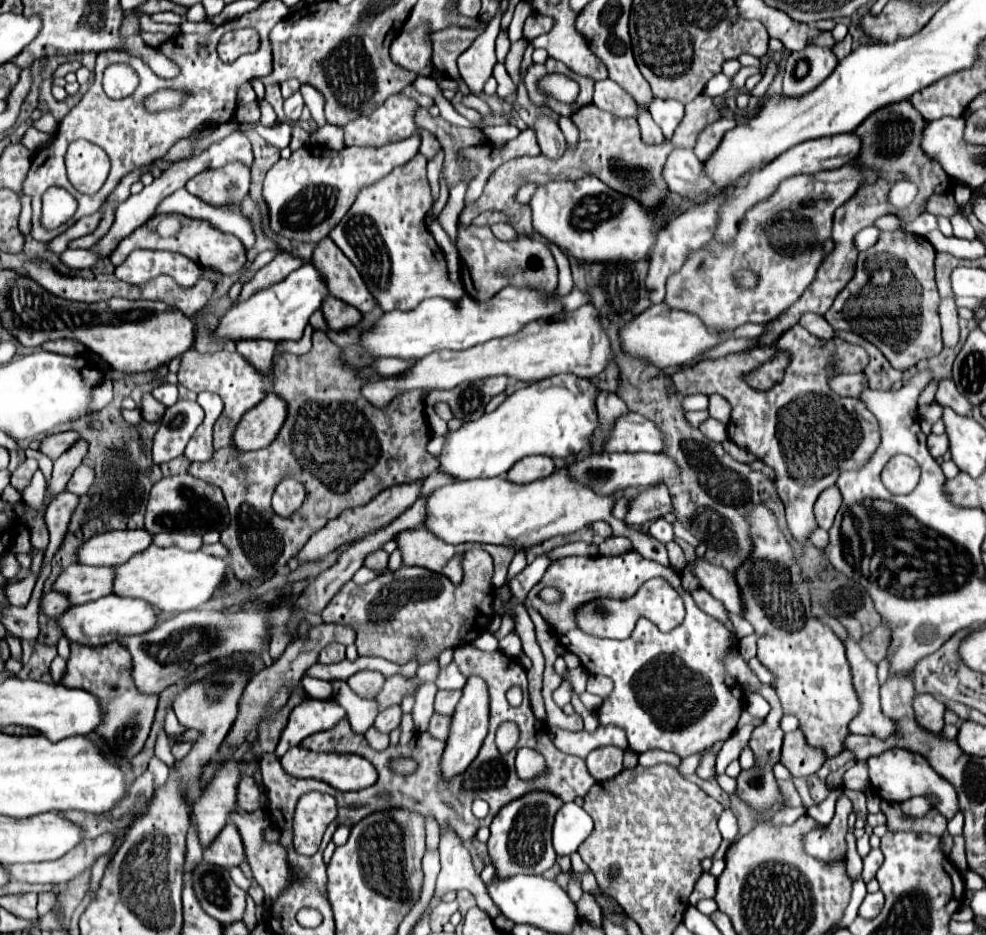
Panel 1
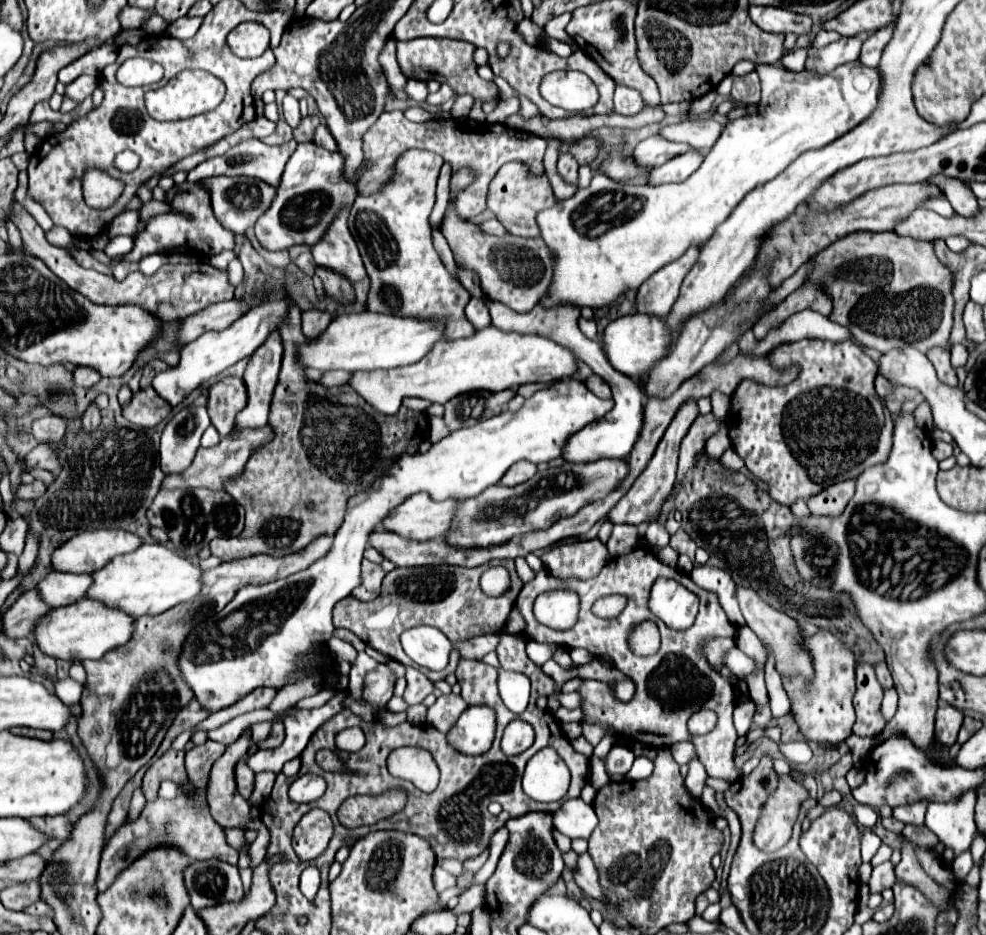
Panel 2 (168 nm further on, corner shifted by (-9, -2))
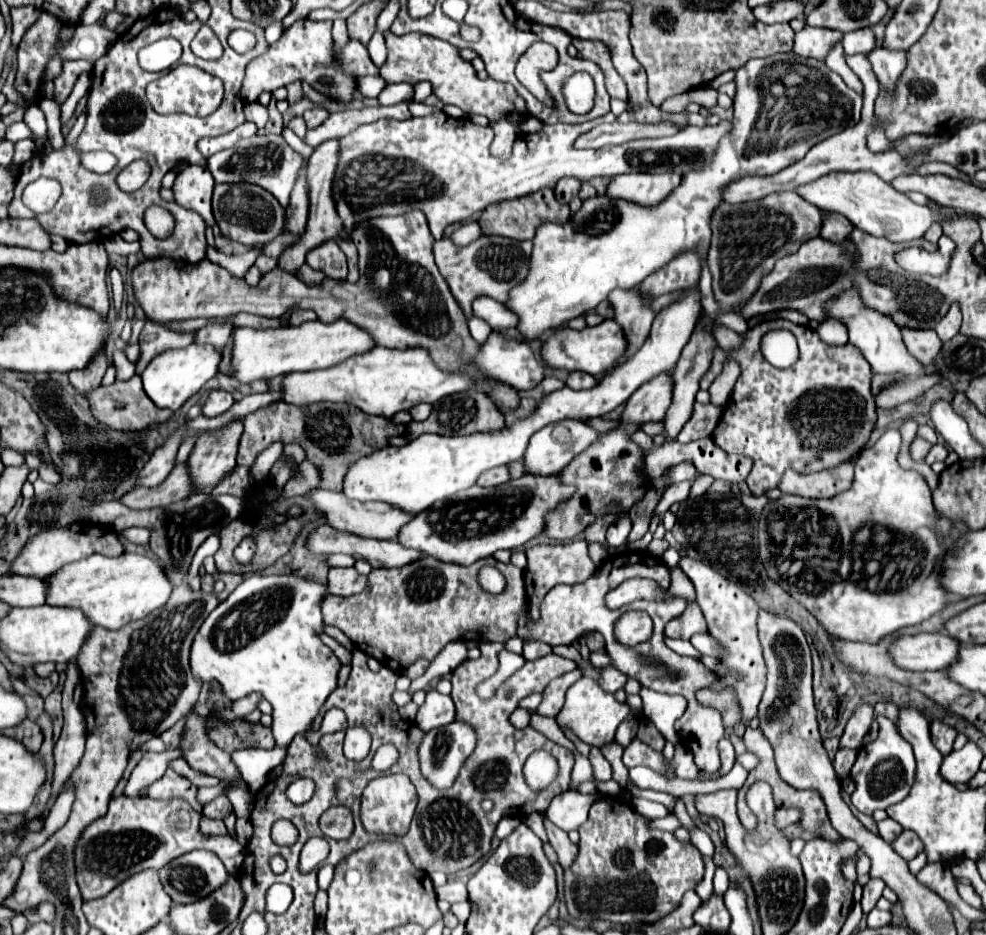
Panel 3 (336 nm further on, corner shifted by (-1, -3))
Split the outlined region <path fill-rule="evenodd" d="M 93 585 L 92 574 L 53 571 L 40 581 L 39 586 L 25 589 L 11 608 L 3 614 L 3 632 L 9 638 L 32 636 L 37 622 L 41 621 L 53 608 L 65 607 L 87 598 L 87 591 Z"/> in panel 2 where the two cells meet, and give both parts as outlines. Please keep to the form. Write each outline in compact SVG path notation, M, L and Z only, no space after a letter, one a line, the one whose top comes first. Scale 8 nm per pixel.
M53 571L37 586L42 600L59 608L87 598L87 591L93 585L92 574Z
M37 587L25 589L11 608L3 614L3 632L9 638L32 636L37 622L54 607L42 600Z

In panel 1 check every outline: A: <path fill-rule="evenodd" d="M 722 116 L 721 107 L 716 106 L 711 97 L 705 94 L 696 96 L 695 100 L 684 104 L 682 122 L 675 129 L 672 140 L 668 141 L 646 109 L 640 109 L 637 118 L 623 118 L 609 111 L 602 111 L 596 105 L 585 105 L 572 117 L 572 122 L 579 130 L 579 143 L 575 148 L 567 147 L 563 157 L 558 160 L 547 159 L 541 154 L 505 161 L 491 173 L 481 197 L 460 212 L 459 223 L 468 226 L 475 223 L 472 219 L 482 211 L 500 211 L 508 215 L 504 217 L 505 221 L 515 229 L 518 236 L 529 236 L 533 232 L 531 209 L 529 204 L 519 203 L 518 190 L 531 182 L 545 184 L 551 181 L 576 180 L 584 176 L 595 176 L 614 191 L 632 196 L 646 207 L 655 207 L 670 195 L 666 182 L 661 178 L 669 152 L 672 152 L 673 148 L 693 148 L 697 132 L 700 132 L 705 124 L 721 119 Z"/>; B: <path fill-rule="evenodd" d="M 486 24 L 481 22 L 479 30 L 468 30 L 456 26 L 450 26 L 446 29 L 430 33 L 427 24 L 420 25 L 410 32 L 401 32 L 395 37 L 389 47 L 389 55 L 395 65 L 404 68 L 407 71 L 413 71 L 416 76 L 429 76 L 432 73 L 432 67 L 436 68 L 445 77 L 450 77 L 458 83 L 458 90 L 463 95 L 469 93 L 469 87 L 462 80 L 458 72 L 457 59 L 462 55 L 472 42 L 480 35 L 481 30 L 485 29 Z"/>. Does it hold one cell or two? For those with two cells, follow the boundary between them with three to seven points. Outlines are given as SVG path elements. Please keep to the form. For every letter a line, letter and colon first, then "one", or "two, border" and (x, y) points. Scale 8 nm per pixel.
A: two, border (637, 118), (636, 122), (640, 137), (646, 143), (659, 144), (664, 139)
B: two, border (430, 33), (428, 35), (430, 46), (428, 57), (431, 67)

